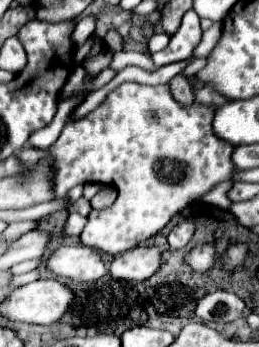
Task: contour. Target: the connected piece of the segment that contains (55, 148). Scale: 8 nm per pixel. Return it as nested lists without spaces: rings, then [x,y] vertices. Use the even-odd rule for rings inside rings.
[[[121,83],[113,93],[105,97],[105,103],[91,111],[89,115],[81,119],[71,119],[65,123],[59,139],[49,149],[35,149],[25,147],[17,159],[23,167],[19,175],[27,175],[33,165],[41,163],[45,157],[53,157],[53,195],[55,199],[61,199],[71,187],[79,183],[101,183],[101,185],[113,185],[119,191],[118,200],[110,208],[95,210],[88,215],[80,240],[83,245],[95,247],[109,255],[125,253],[157,231],[161,231],[167,221],[183,211],[189,203],[193,203],[197,197],[201,197],[205,191],[209,191],[219,181],[229,181],[231,173],[235,171],[231,163],[231,151],[233,147],[221,139],[217,139],[211,131],[211,119],[213,109],[203,105],[189,105],[181,107],[169,93],[167,85],[141,85],[141,83]],[[159,161],[177,161],[183,171],[179,175],[177,183],[169,183],[161,177],[157,171]]]

